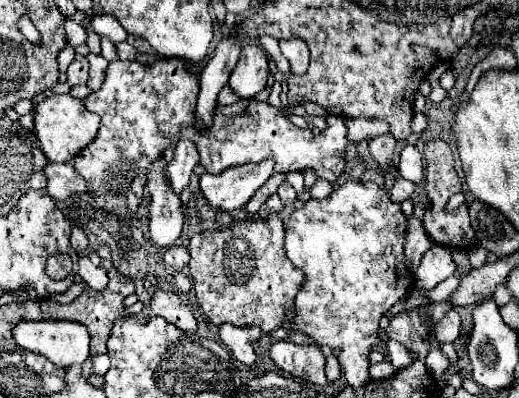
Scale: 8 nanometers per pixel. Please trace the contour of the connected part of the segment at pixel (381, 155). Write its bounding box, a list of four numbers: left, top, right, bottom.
[369,133,397,177]

